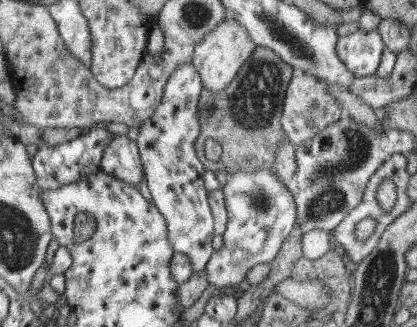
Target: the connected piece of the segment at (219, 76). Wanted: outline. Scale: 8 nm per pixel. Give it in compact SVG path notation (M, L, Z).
M224 19L221 25L205 36L201 45L197 46L193 63L197 66L203 80L203 86L213 93L224 91L242 70L246 61L257 50L249 30L238 19Z

